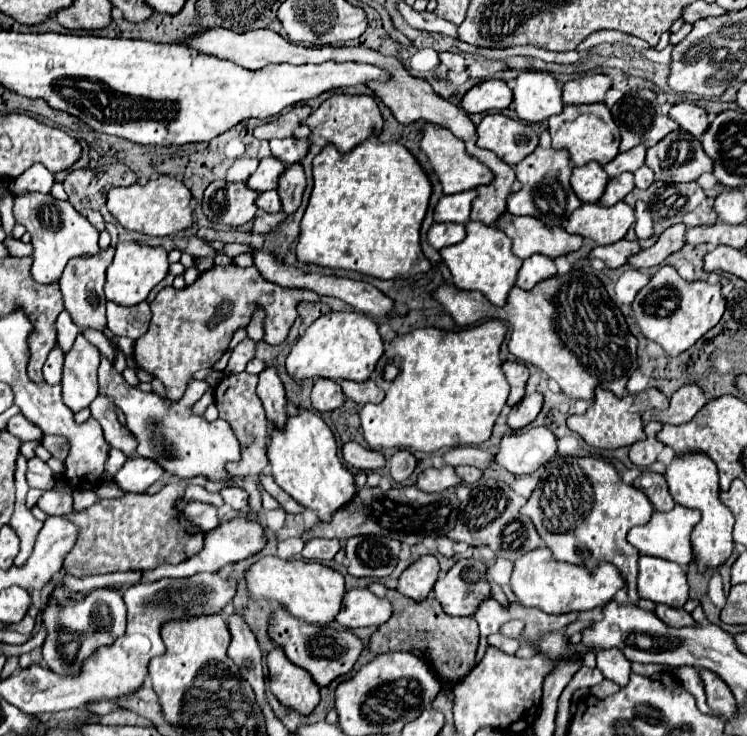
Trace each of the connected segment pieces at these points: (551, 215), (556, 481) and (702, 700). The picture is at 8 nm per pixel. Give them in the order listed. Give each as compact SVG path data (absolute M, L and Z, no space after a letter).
M535 148L535 152L525 156L515 166L515 174L517 174L517 180L521 182L521 190L511 192L507 196L507 210L515 216L535 216L543 224L565 228L569 214L581 206L581 200L575 196L569 184L571 170L573 170L573 162L565 148L563 150Z
M557 454L539 470L539 484L521 510L533 520L539 536L553 552L555 560L577 564L587 570L595 570L601 562L611 562L617 566L627 584L631 604L639 602L639 550L631 546L625 536L633 526L647 524L655 510L639 488L621 482L609 462L599 458L573 458Z
M679 666L679 668L675 668L675 674L677 674L677 678L681 680L683 688L689 690L689 692L695 696L697 708L699 708L701 712L705 712L705 714L715 714L715 712L711 712L709 706L707 706L705 686L703 686L703 680L701 680L701 676L699 676L699 670L697 670L695 666Z

